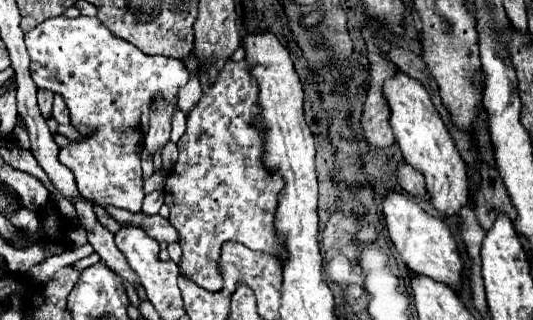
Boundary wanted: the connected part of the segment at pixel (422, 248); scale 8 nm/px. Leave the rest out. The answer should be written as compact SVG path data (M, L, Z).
M389 193L387 199L383 201L383 213L385 213L389 237L395 245L395 249L399 251L399 255L403 257L405 265L413 273L425 275L439 283L445 283L455 293L459 293L461 285L463 285L463 261L459 257L457 243L455 243L449 227L445 225L445 221L441 217L435 217L435 215L423 211L415 201L411 201L411 197L407 197L403 193Z

